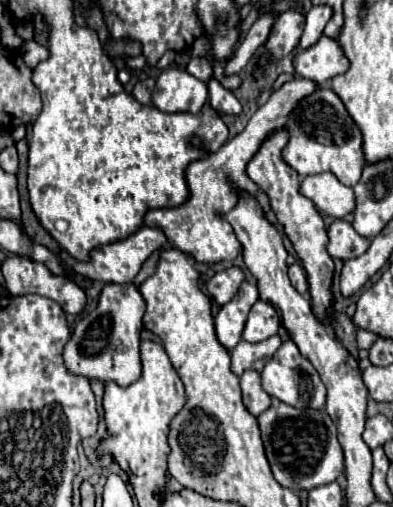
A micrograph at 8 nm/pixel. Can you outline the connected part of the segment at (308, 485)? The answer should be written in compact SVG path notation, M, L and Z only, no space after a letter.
M274 400L272 406L258 416L258 424L272 474L282 486L290 490L312 490L334 482L344 472L344 454L336 438L336 424L324 410L298 410Z

